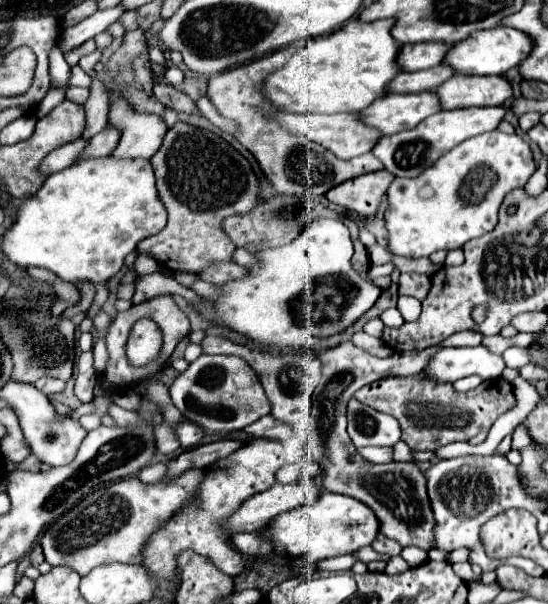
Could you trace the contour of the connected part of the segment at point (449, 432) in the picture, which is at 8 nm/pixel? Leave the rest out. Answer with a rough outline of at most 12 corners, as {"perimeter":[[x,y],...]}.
{"perimeter":[[414,375],[354,397],[396,417],[416,451],[490,431],[516,405],[492,379],[456,393]]}

